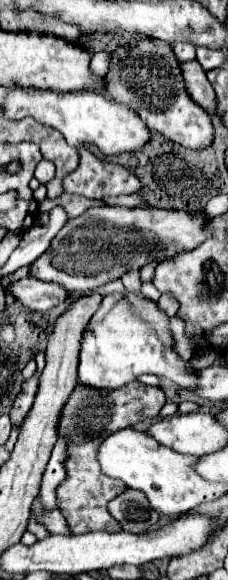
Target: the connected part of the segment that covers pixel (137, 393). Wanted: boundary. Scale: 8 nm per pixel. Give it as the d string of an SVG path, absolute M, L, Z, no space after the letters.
M128 383L124 391L84 391L84 387L76 385L76 391L70 395L68 403L64 405L62 419L60 419L60 435L72 427L72 447L68 447L70 455L66 461L66 479L58 487L58 507L64 513L70 529L74 535L82 535L88 531L106 531L116 533L122 531L120 523L110 515L108 503L124 493L124 483L106 477L100 471L96 459L96 447L100 439L108 435L108 431L118 431L120 427L130 427L138 423L142 417L156 417L166 403L166 395L160 387L150 387L142 383Z

